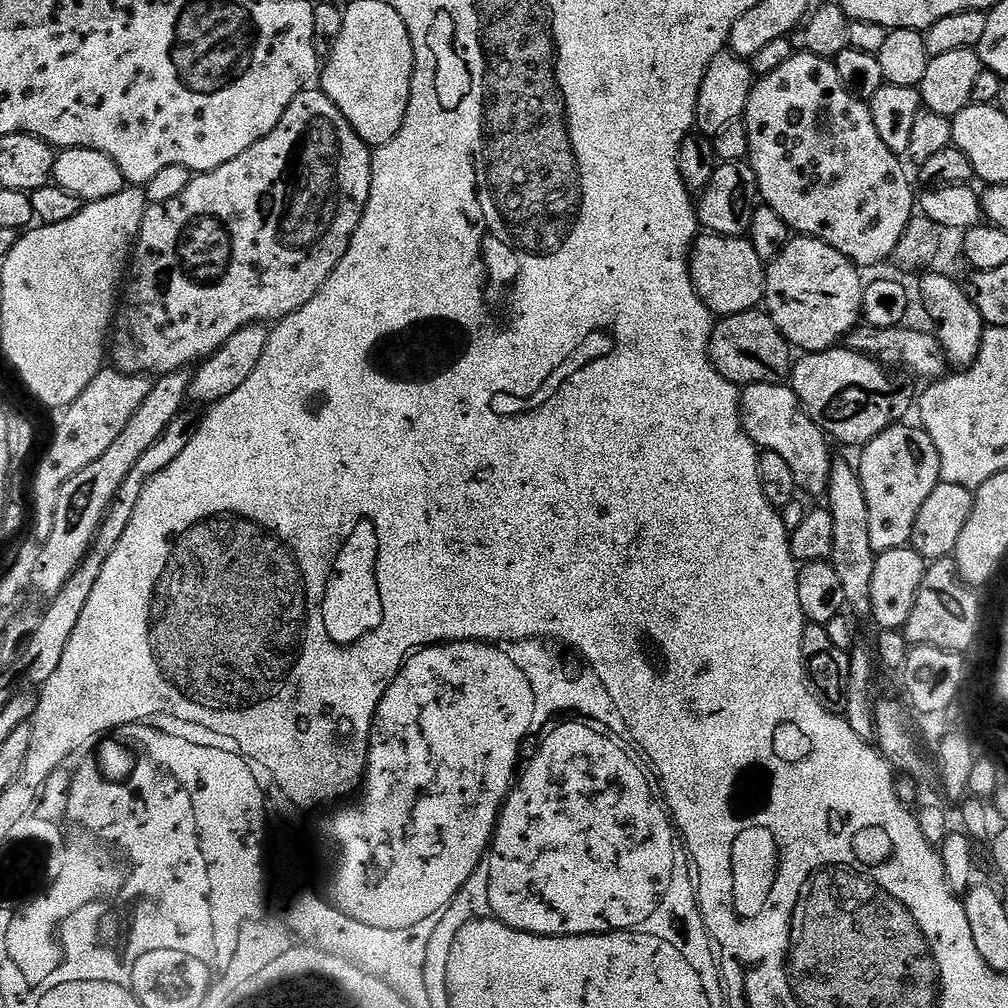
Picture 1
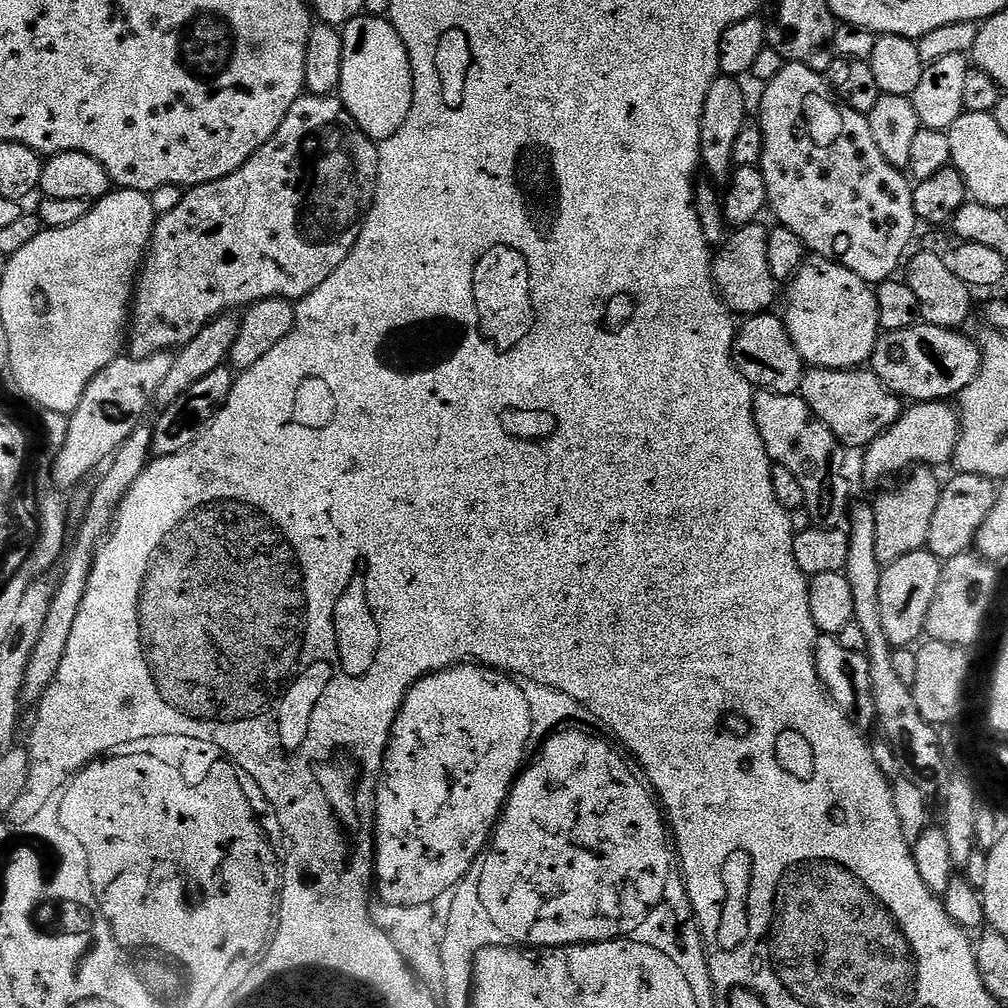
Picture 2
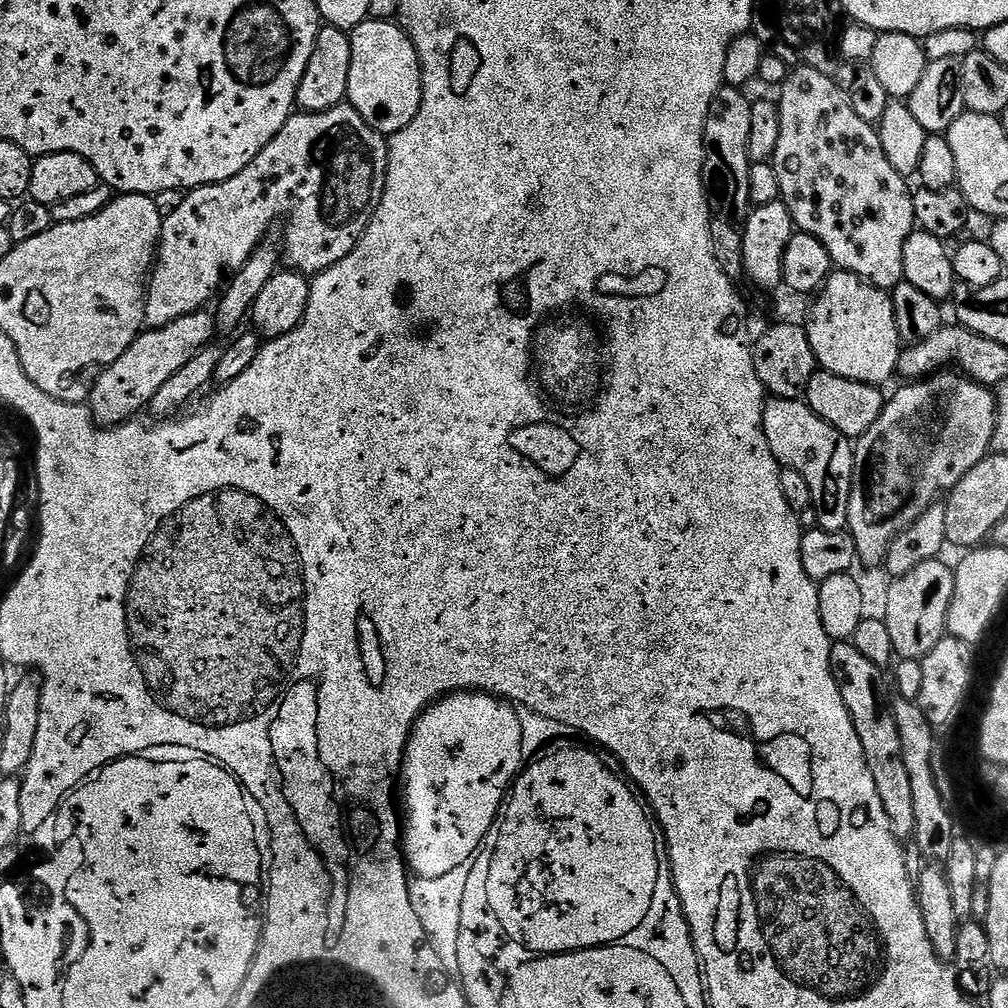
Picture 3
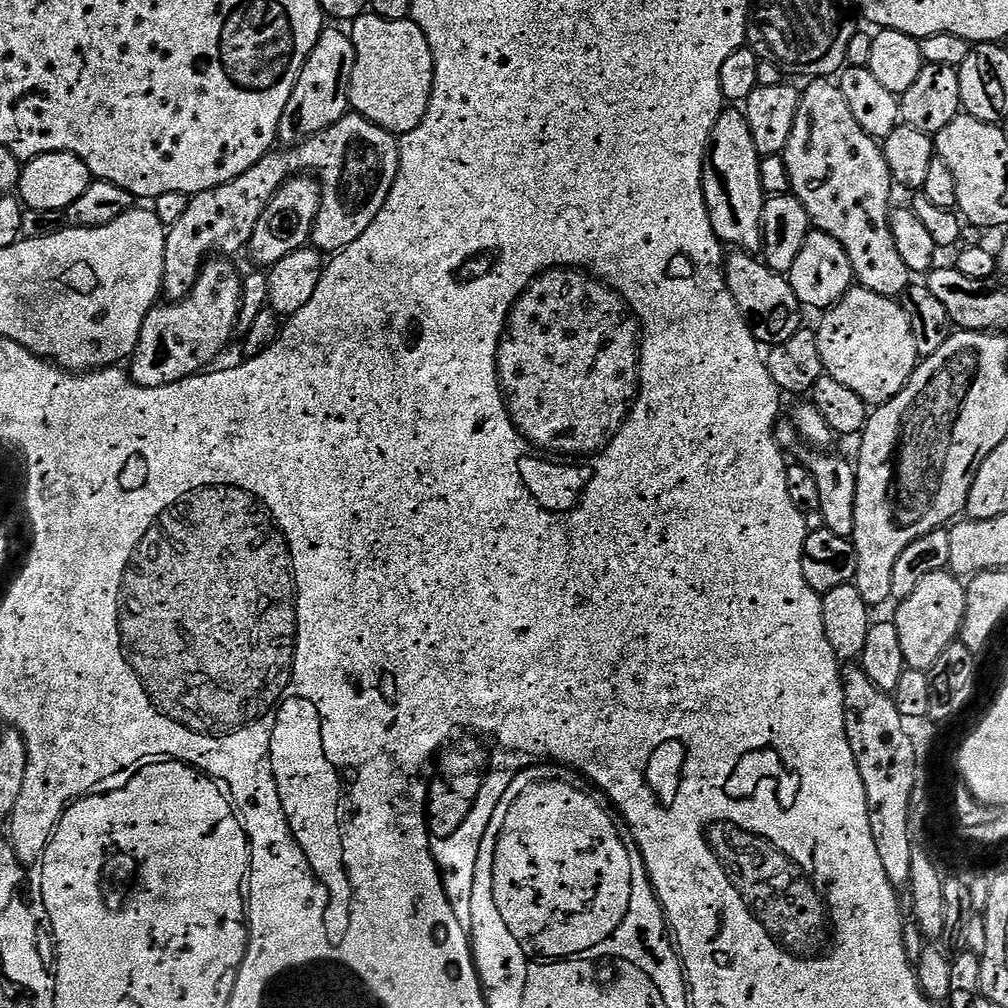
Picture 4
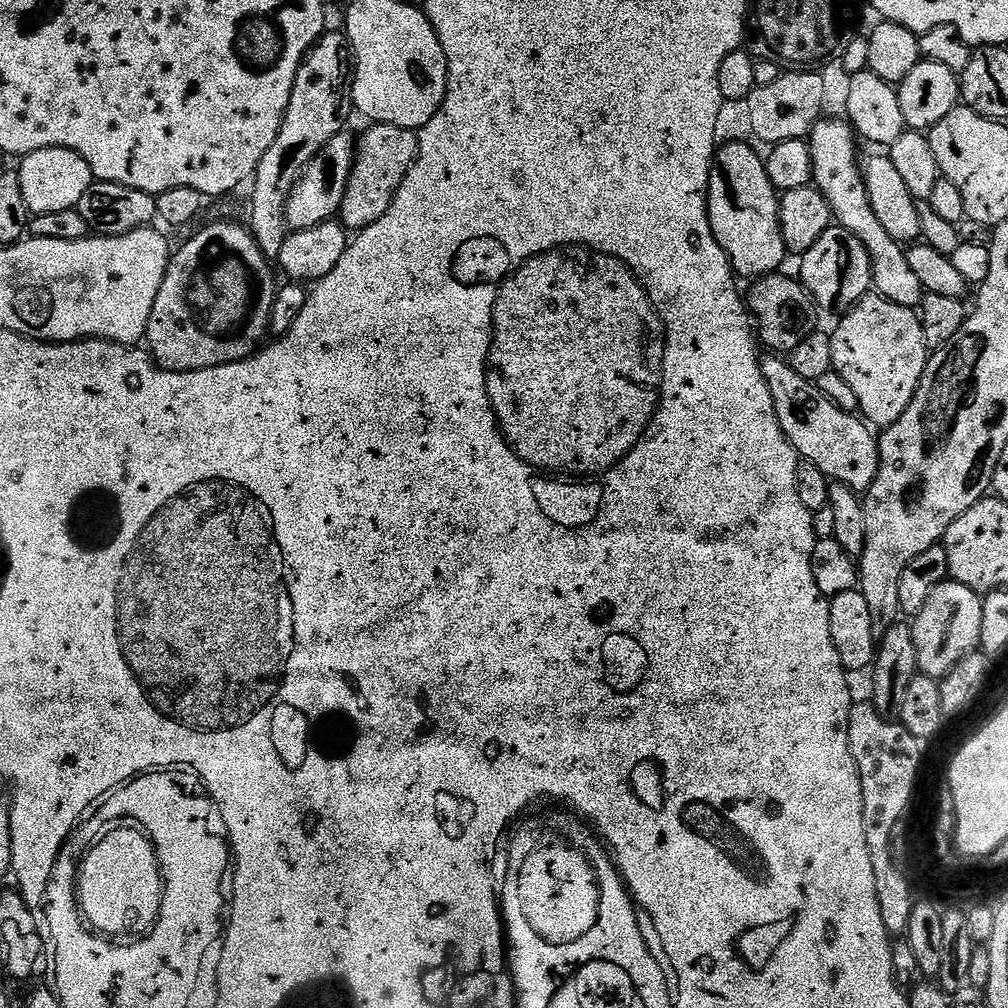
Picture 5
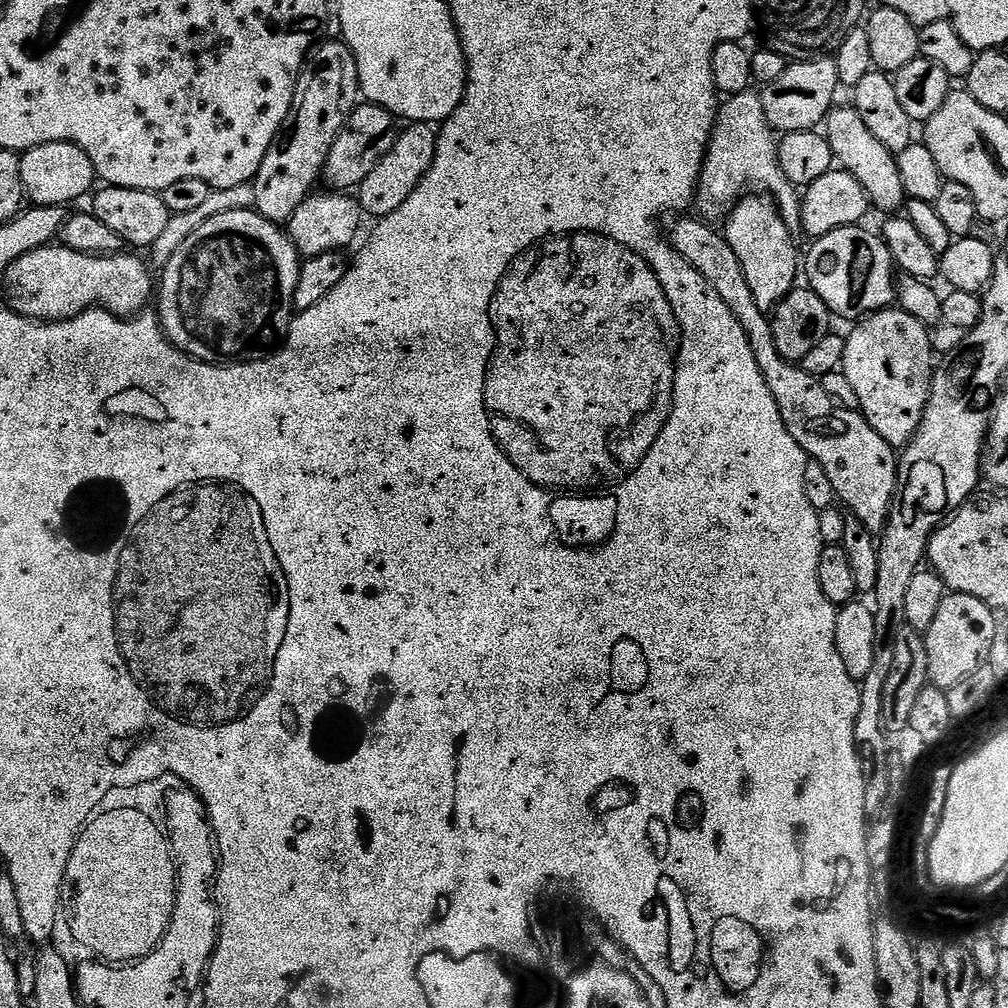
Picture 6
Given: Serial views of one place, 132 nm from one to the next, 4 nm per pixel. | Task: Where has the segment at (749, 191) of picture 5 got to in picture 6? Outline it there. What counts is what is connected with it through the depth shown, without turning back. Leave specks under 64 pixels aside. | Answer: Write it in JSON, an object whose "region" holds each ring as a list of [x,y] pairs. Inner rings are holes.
{"region":[[[767,194],[743,196],[723,224],[722,234],[726,242],[730,242],[730,250],[738,254],[738,262],[742,262],[742,271],[746,273],[754,299],[762,311],[771,313],[797,287],[796,275],[802,272],[802,256],[796,253],[793,229],[781,218],[775,199]]]}

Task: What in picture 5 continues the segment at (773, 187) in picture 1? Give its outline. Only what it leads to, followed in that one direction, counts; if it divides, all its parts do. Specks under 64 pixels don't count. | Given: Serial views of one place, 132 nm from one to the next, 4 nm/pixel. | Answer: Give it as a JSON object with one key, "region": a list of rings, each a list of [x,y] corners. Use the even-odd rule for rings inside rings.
{"region":[[[820,119],[806,137],[814,162],[812,184],[819,188],[826,202],[830,202],[835,223],[850,234],[854,234],[862,242],[862,246],[866,246],[872,263],[872,282],[875,291],[898,306],[919,309],[920,302],[926,295],[925,288],[907,262],[907,251],[898,241],[890,238],[890,234],[886,234],[886,226],[878,222],[870,206],[864,179],[860,176],[861,157],[856,156],[858,137],[847,119],[828,119]]]}

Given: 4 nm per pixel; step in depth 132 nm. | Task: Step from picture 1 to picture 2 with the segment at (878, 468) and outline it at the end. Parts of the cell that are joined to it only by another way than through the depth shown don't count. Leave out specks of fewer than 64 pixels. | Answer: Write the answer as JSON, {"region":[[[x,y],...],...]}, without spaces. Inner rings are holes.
{"region":[[[917,467],[907,477],[909,480],[905,484],[882,493],[877,500],[874,500],[878,526],[877,553],[880,565],[887,566],[898,562],[898,558],[906,558],[906,554],[925,551],[930,534],[930,522],[934,518],[935,508],[938,507],[942,487],[941,481],[936,481],[936,476],[932,472],[935,471],[931,467]]]}

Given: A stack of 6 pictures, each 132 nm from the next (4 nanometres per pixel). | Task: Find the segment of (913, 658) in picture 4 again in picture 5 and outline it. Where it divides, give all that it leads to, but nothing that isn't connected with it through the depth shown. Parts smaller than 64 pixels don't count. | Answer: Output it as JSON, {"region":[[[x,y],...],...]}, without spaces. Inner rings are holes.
{"region":[[[951,578],[934,586],[930,598],[926,598],[926,606],[918,610],[910,624],[914,650],[918,650],[918,666],[923,675],[943,678],[962,662],[962,658],[980,648],[983,609],[981,593],[970,590],[970,586],[962,586]]]}

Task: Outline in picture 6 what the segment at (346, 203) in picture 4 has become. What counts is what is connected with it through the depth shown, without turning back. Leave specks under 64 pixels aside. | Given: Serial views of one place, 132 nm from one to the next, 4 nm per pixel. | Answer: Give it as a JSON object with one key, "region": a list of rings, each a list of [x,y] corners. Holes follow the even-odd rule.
{"region":[[[409,123],[405,128],[408,129],[405,132],[403,129],[397,135],[390,154],[386,154],[386,158],[382,158],[378,166],[370,170],[370,178],[366,178],[366,182],[359,186],[360,207],[367,215],[369,212],[370,215],[376,216],[375,218],[383,218],[398,210],[398,206],[402,206],[402,202],[406,202],[406,198],[414,194],[418,182],[422,182],[422,178],[434,162],[437,129],[431,124],[414,123]]]}

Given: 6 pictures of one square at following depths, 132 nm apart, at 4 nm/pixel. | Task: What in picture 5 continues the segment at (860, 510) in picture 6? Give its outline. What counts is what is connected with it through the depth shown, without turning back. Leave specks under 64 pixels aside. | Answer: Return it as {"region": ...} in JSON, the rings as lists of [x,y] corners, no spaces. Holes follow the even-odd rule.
{"region":[[[765,355],[760,369],[762,378],[766,378],[770,386],[770,398],[774,398],[774,414],[778,414],[778,422],[786,438],[796,447],[797,456],[814,462],[829,480],[844,484],[857,494],[867,492],[880,465],[877,433],[859,415],[834,406],[813,381],[797,374],[783,355]]]}

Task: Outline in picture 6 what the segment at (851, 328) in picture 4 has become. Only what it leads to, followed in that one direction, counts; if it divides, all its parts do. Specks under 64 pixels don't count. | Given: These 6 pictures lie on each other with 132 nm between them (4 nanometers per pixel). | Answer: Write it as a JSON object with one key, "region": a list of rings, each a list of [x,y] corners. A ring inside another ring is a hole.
{"region":[[[899,306],[884,308],[872,316],[866,316],[855,325],[852,333],[847,333],[844,345],[846,354],[842,371],[844,377],[854,386],[854,394],[858,394],[858,409],[866,421],[889,446],[897,450],[903,449],[916,436],[918,426],[924,417],[924,411],[932,389],[932,373],[934,371],[934,353],[932,337],[929,329],[918,318],[906,314]]]}

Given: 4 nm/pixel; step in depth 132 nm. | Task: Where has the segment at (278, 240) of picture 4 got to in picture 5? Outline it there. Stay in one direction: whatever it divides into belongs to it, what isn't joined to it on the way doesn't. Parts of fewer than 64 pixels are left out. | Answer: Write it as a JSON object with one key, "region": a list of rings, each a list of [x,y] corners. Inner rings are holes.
{"region":[[[345,130],[338,133],[300,173],[298,182],[286,202],[286,222],[289,229],[294,232],[306,230],[310,226],[324,224],[339,213],[342,198],[346,198],[346,186],[350,182],[352,167],[356,161],[356,146],[358,143],[355,135]]]}

